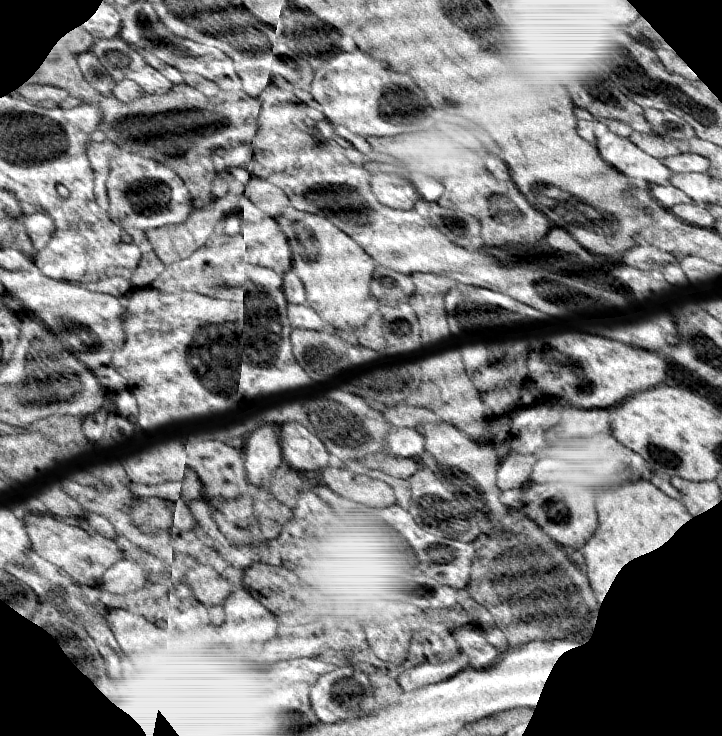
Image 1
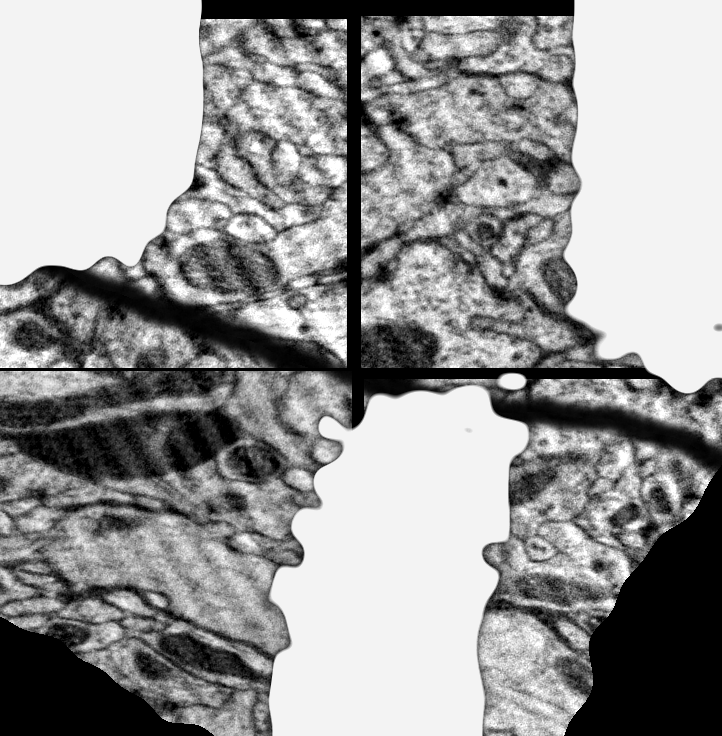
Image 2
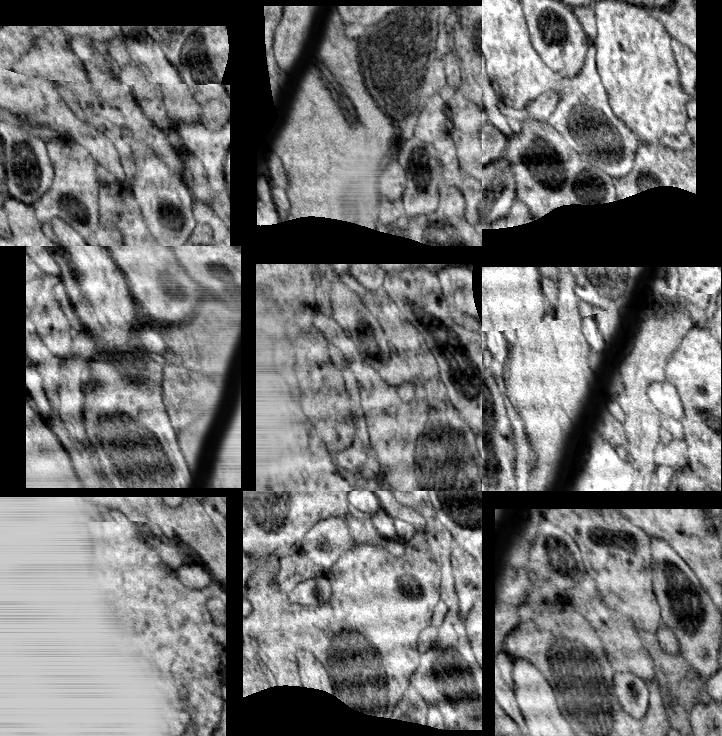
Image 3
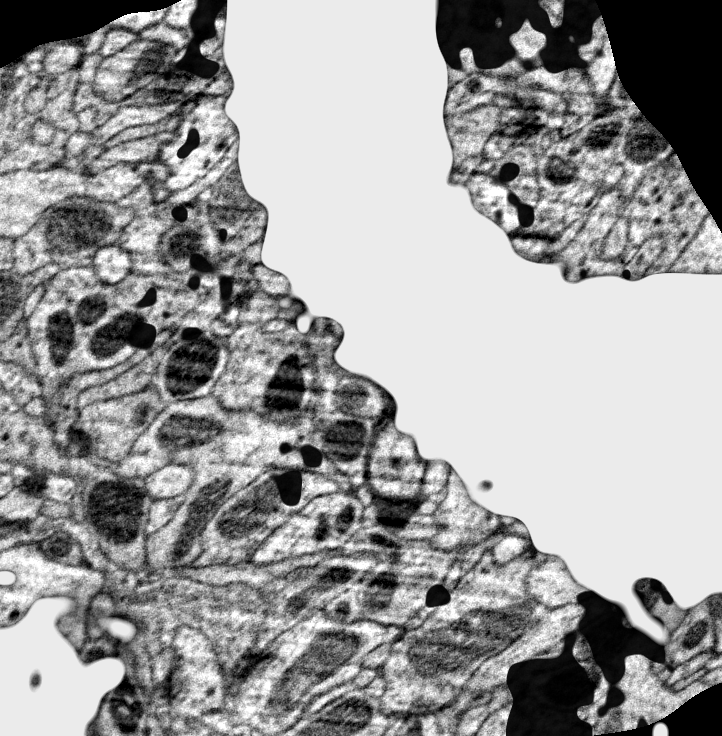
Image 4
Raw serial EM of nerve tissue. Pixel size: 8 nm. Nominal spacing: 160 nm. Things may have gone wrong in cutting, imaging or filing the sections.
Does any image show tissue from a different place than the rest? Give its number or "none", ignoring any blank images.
none

